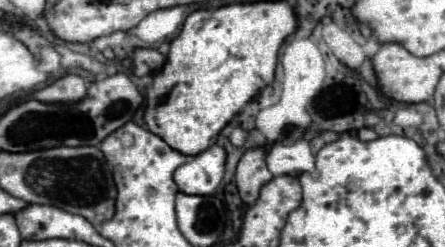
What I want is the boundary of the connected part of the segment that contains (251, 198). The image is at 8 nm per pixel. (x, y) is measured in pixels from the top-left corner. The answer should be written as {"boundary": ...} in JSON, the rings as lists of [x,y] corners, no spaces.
{"boundary":[[[252,148],[246,150],[244,156],[240,158],[240,164],[236,168],[234,184],[240,190],[242,200],[252,206],[258,200],[260,186],[270,182],[274,176],[266,166],[266,150],[264,148]]]}

